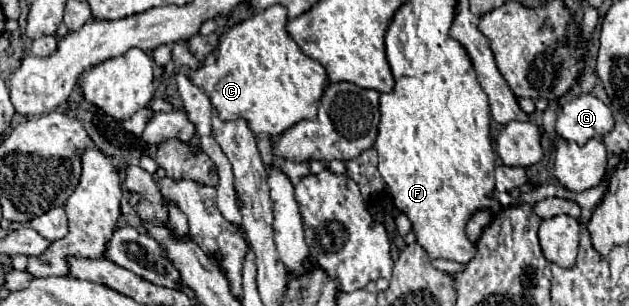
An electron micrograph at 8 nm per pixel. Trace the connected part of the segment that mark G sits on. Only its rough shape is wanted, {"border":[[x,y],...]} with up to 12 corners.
{"border":[[595,95],[563,105],[557,135],[585,145],[613,129],[611,109]]}

